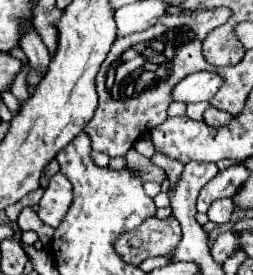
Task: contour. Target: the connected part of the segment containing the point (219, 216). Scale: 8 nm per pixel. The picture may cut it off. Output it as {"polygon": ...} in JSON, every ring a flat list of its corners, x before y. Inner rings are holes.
{"polygon":[[222,198,222,200,214,200,210,210,208,210,208,218,216,224,226,224,232,220,232,214,236,210,236,204,232,198]]}

